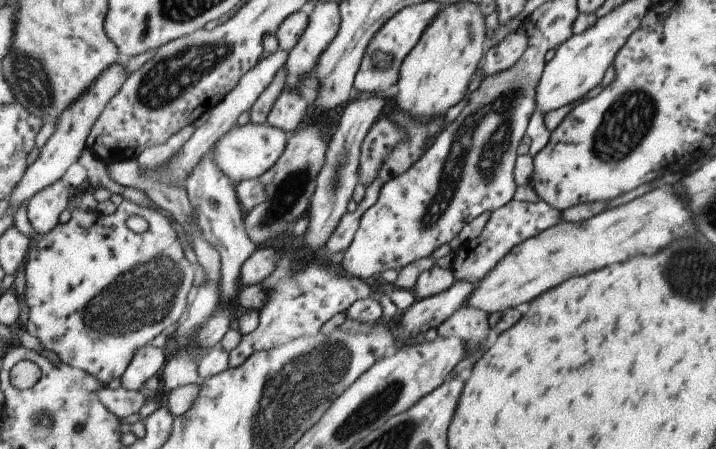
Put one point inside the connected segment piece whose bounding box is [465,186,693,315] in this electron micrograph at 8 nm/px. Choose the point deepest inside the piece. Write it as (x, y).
(568, 249)

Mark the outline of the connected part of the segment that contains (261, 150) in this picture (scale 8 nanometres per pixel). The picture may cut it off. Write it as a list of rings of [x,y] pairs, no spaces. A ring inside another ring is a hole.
[[[250,120],[243,126],[235,126],[220,138],[214,146],[214,159],[216,165],[232,180],[238,184],[247,179],[259,178],[265,174],[279,157],[285,152],[288,140],[285,132],[268,122],[257,124]]]

